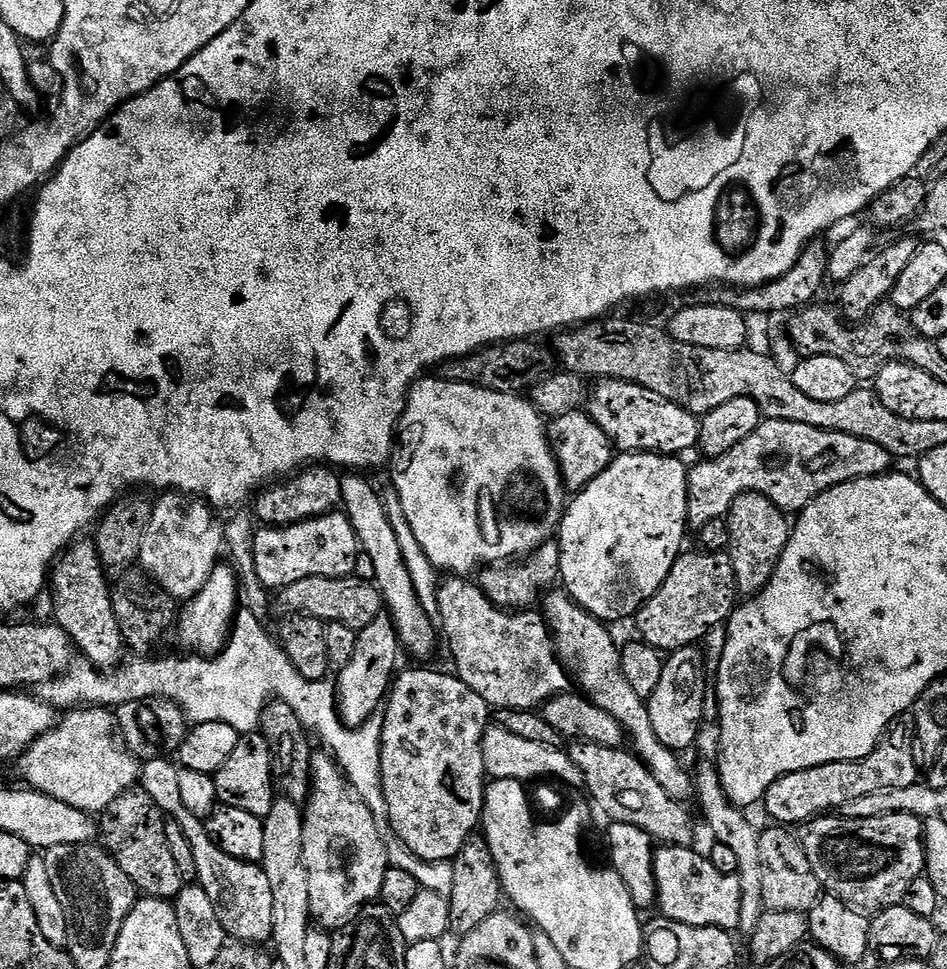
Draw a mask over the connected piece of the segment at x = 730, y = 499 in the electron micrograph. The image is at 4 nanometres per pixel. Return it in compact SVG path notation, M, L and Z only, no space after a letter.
M769 419L759 424L738 446L734 446L734 450L701 461L701 464L697 468L693 467L688 474L688 523L696 530L706 526L706 522L725 519L743 492L757 492L760 496L770 498L784 512L798 514L811 500L818 498L818 494L834 486L842 486L842 482L883 476L894 464L894 458L889 452L875 442L866 442L866 438L818 430L814 426L802 426L802 422Z

